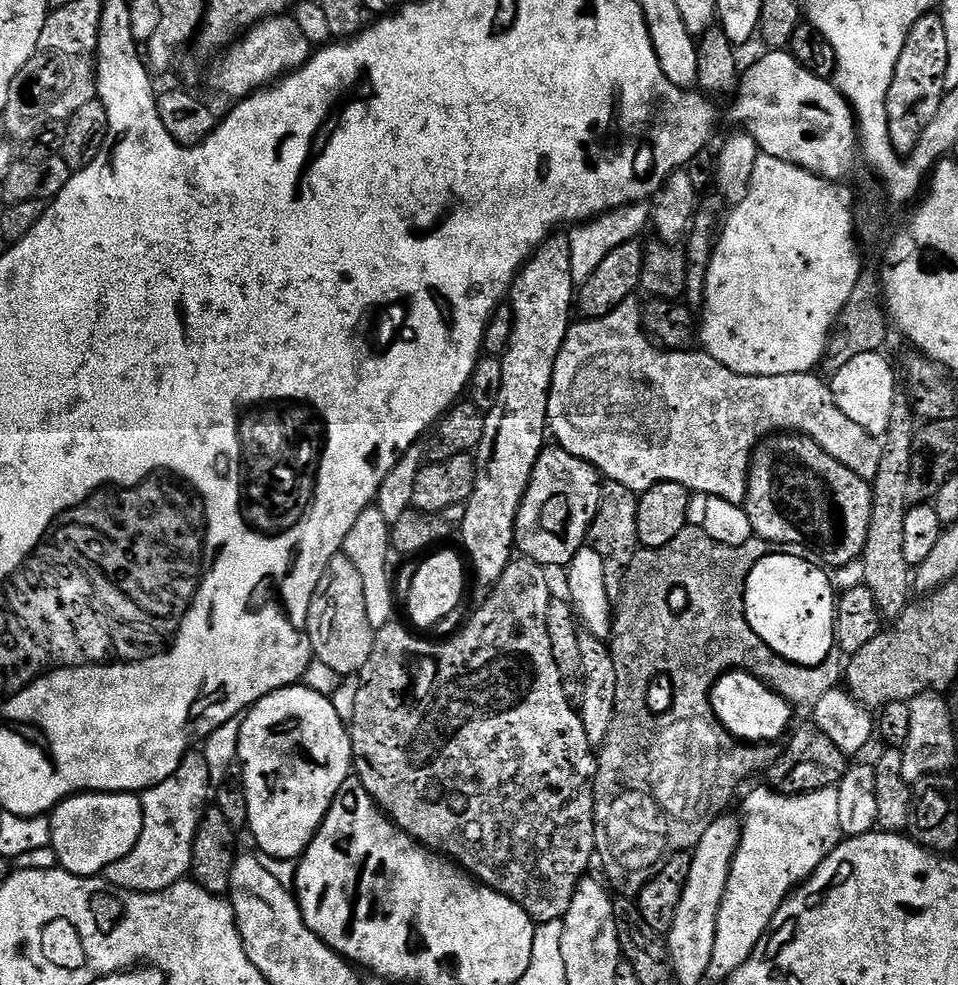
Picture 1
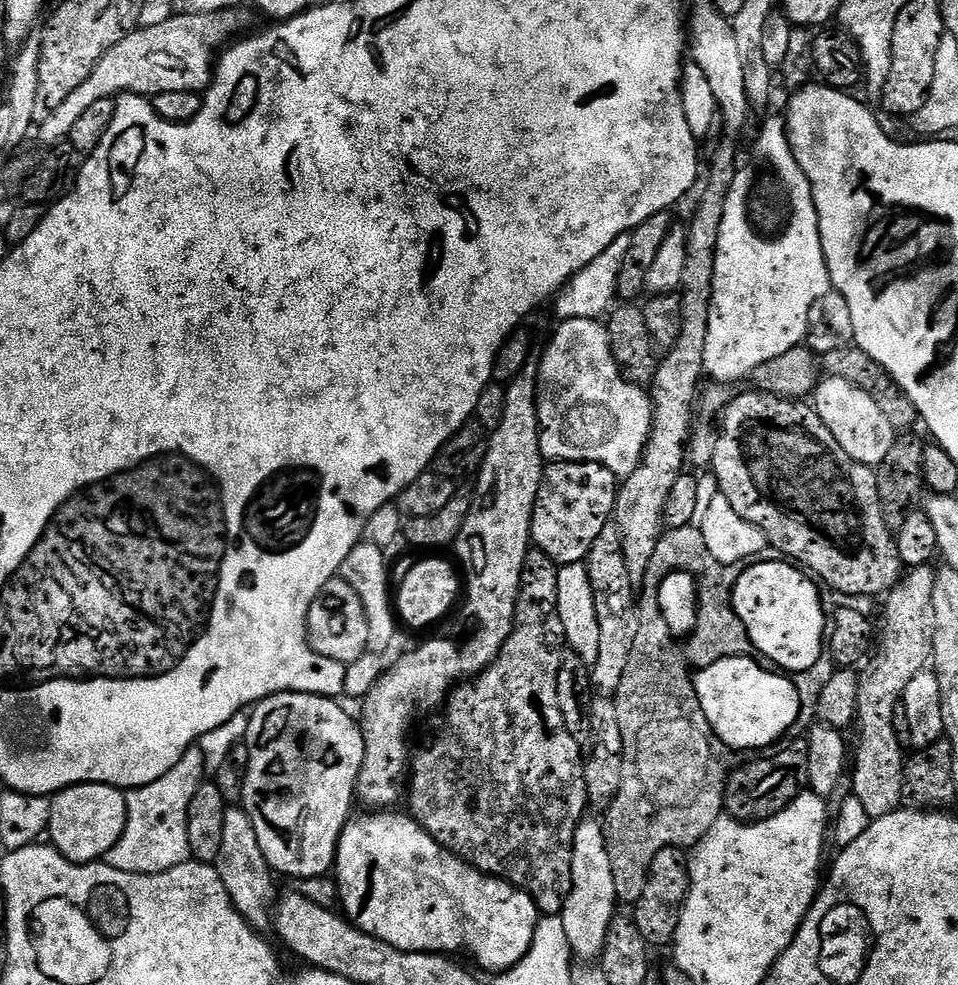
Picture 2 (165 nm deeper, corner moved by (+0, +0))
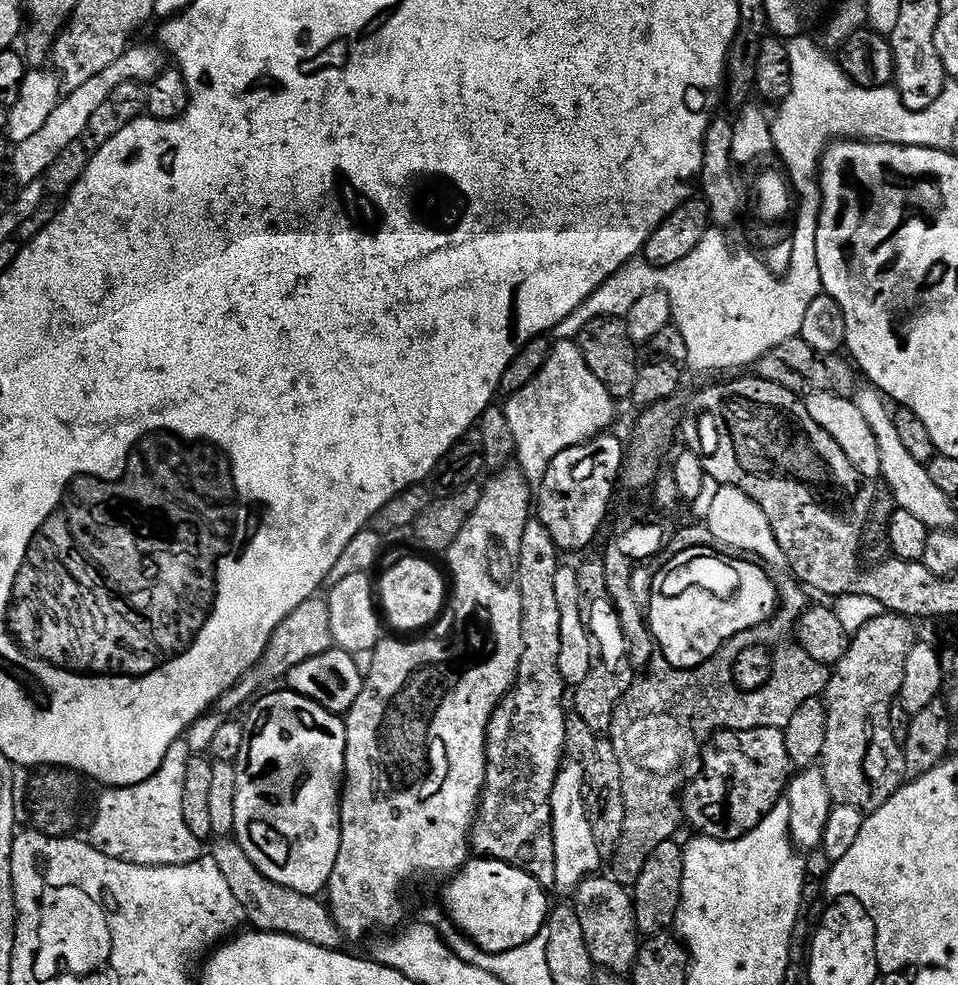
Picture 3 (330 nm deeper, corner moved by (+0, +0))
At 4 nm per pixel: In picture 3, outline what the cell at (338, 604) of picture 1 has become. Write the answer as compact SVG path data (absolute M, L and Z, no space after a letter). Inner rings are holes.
M313 598L302 602L302 606L298 606L298 610L294 610L286 619L277 624L259 664L252 671L247 672L244 678L235 684L227 694L220 697L218 708L228 712L224 714L236 714L236 711L248 699L251 701L261 691L261 689L259 690L260 684L266 683L267 680L283 681L288 673L294 671L298 666L302 666L308 660L321 659L325 654L331 653L333 648L327 599Z

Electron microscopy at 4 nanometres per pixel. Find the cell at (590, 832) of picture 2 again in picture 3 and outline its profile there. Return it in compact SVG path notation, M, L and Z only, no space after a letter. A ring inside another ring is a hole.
M565 763L560 769L552 791L552 833L554 834L554 858L556 859L556 888L575 893L576 887L601 871L598 842L594 842L594 830L588 817L586 799L586 769L580 764Z

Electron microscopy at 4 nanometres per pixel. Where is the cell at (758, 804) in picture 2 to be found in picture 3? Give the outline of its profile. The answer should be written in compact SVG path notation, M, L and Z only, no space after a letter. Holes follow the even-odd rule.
M778 728L752 729L745 732L720 730L713 736L716 737L704 748L700 773L683 789L683 819L688 824L692 823L699 835L715 840L736 840L757 828L787 793L788 782L794 775L792 759L786 750L783 731Z

